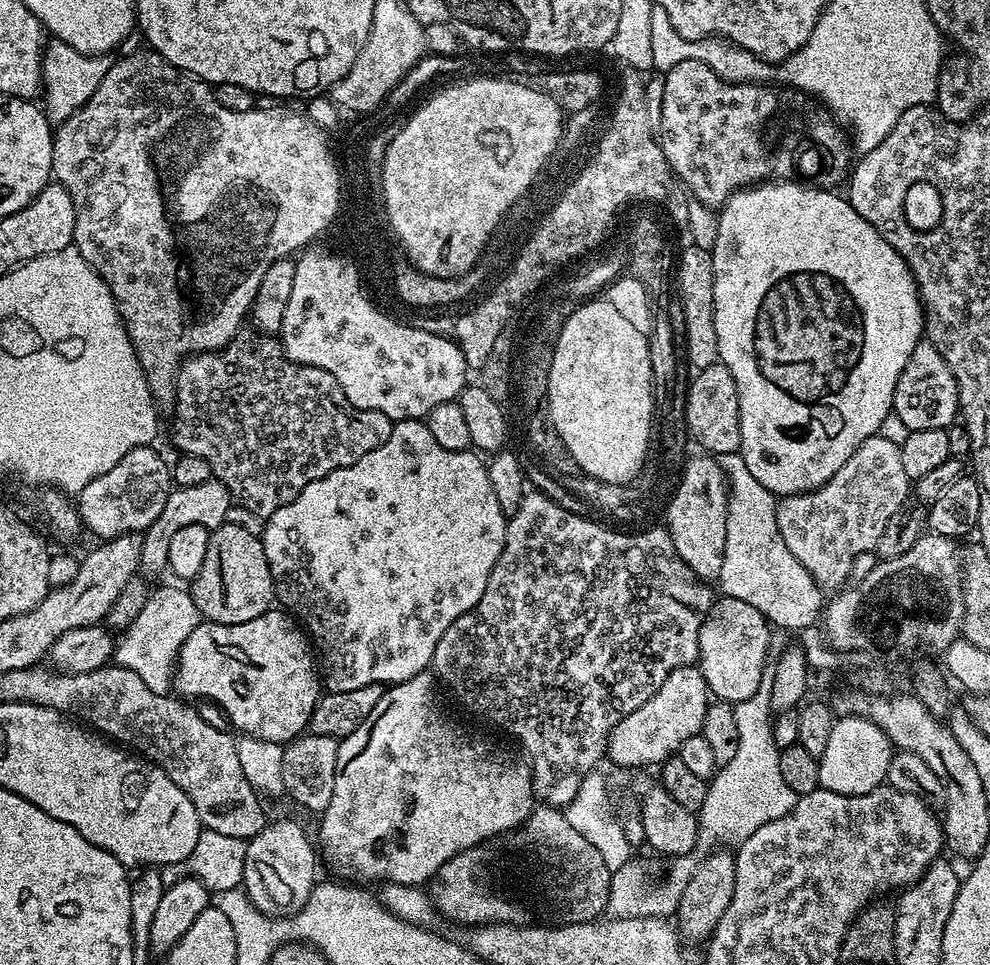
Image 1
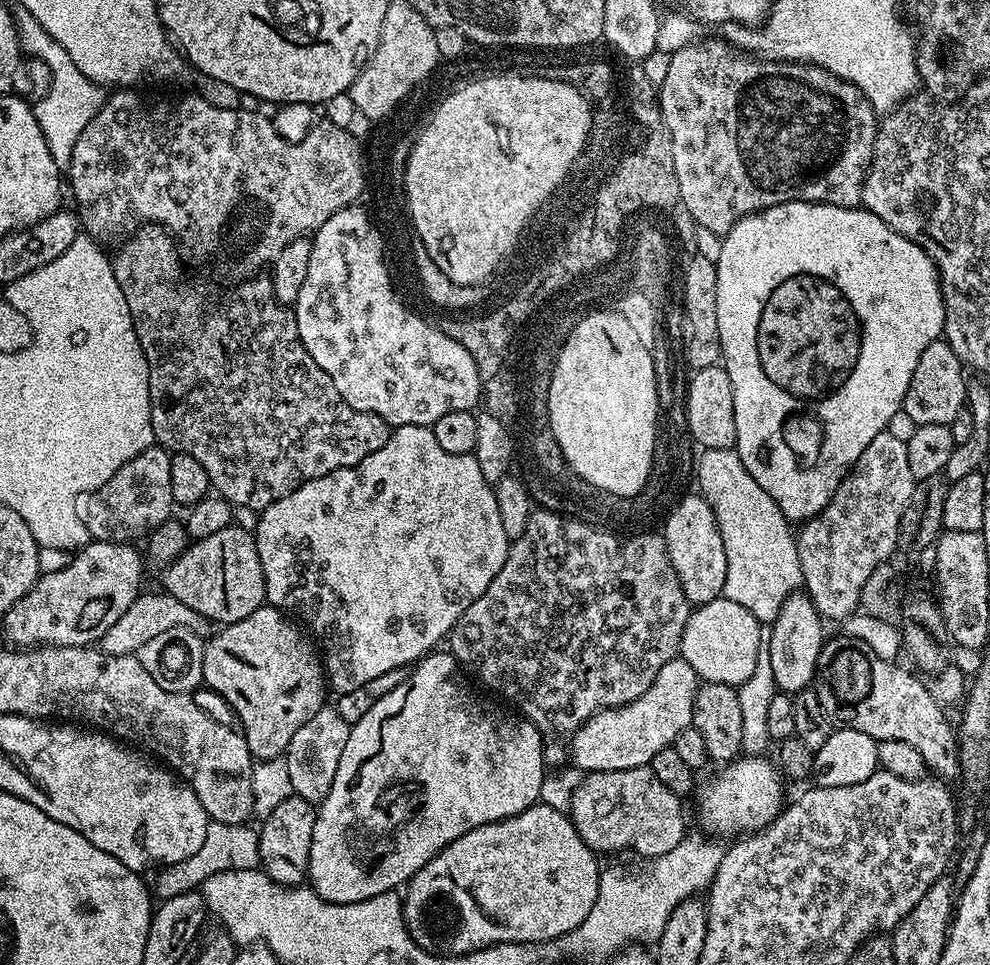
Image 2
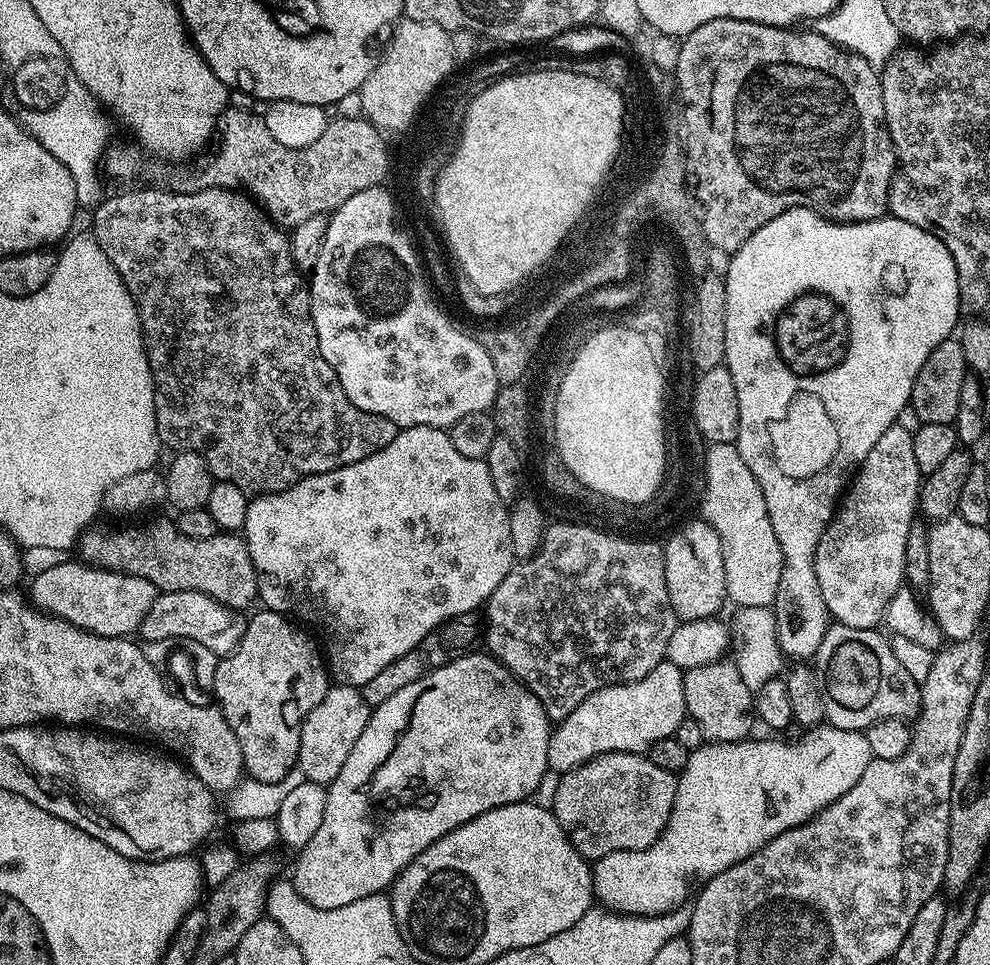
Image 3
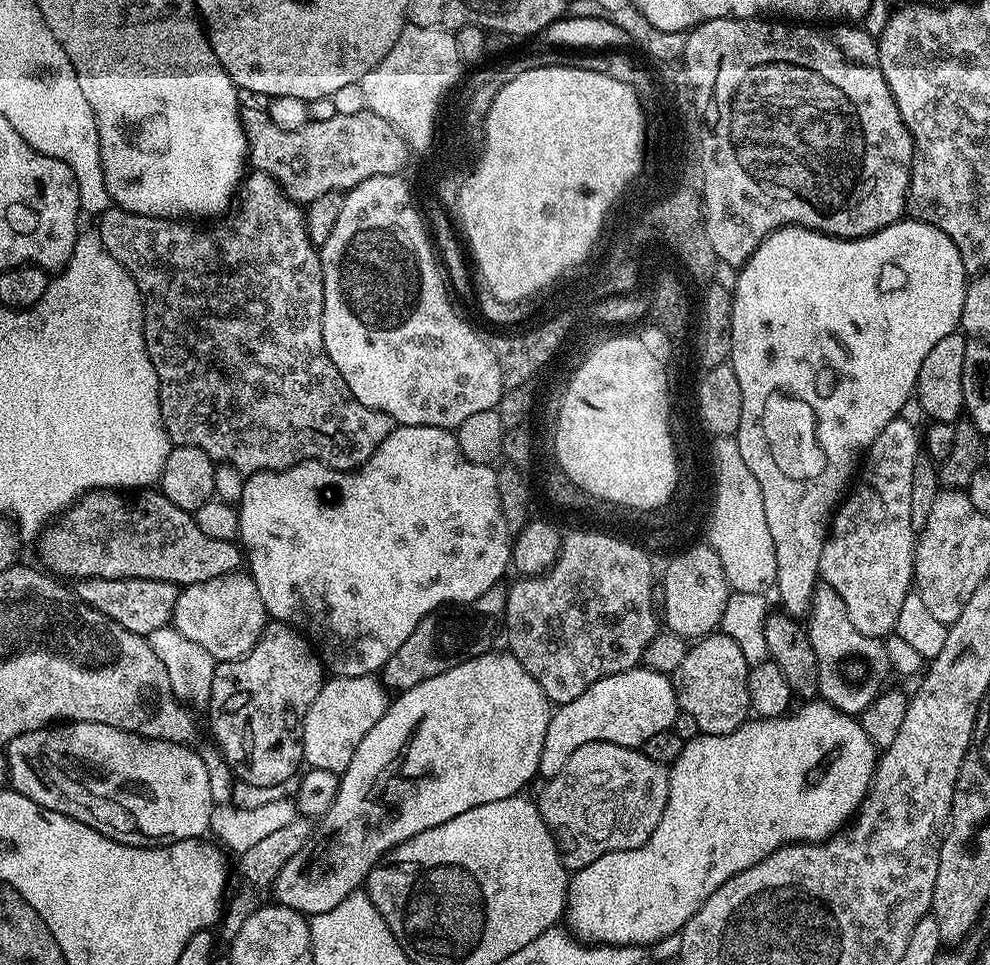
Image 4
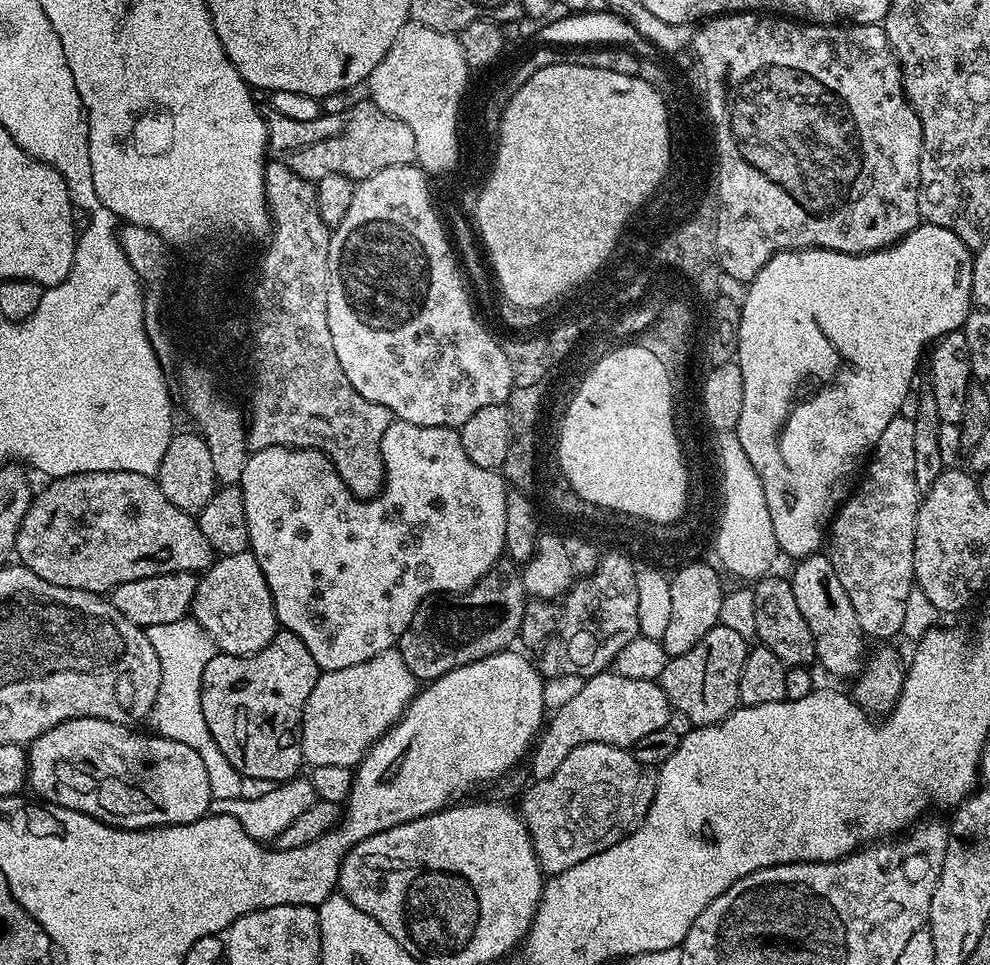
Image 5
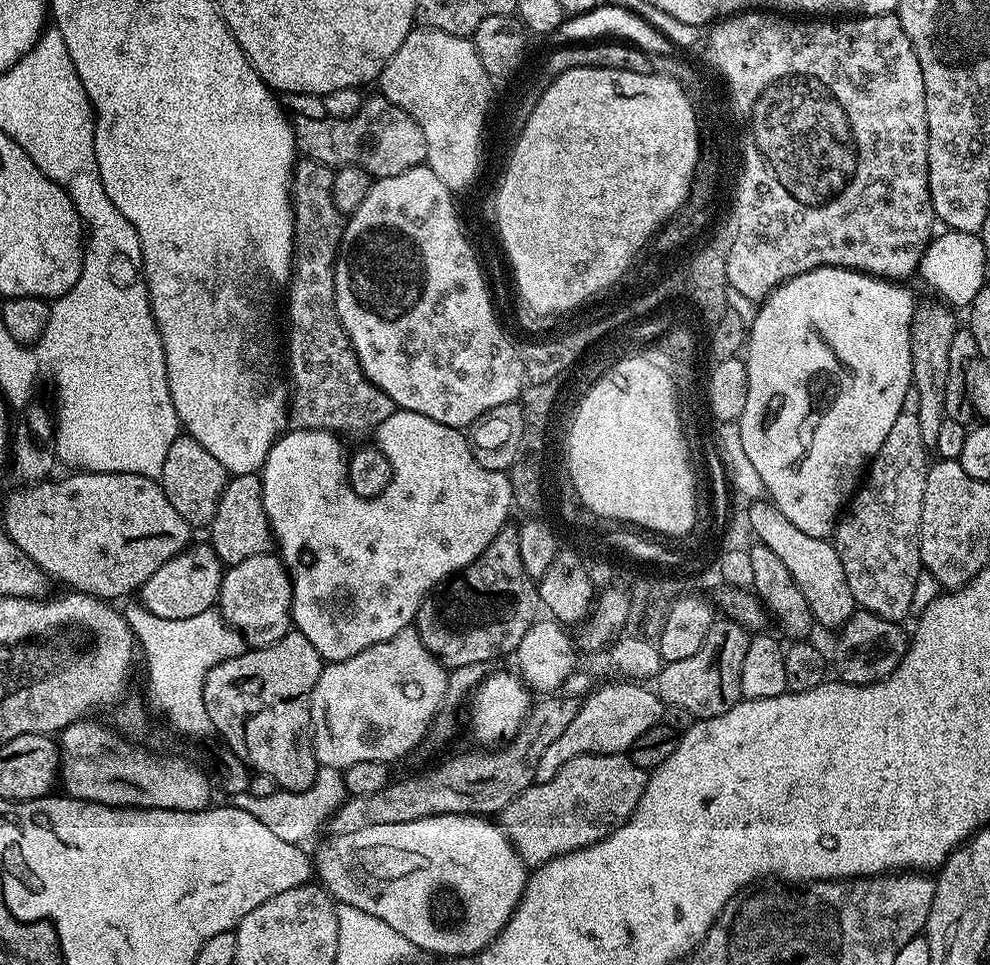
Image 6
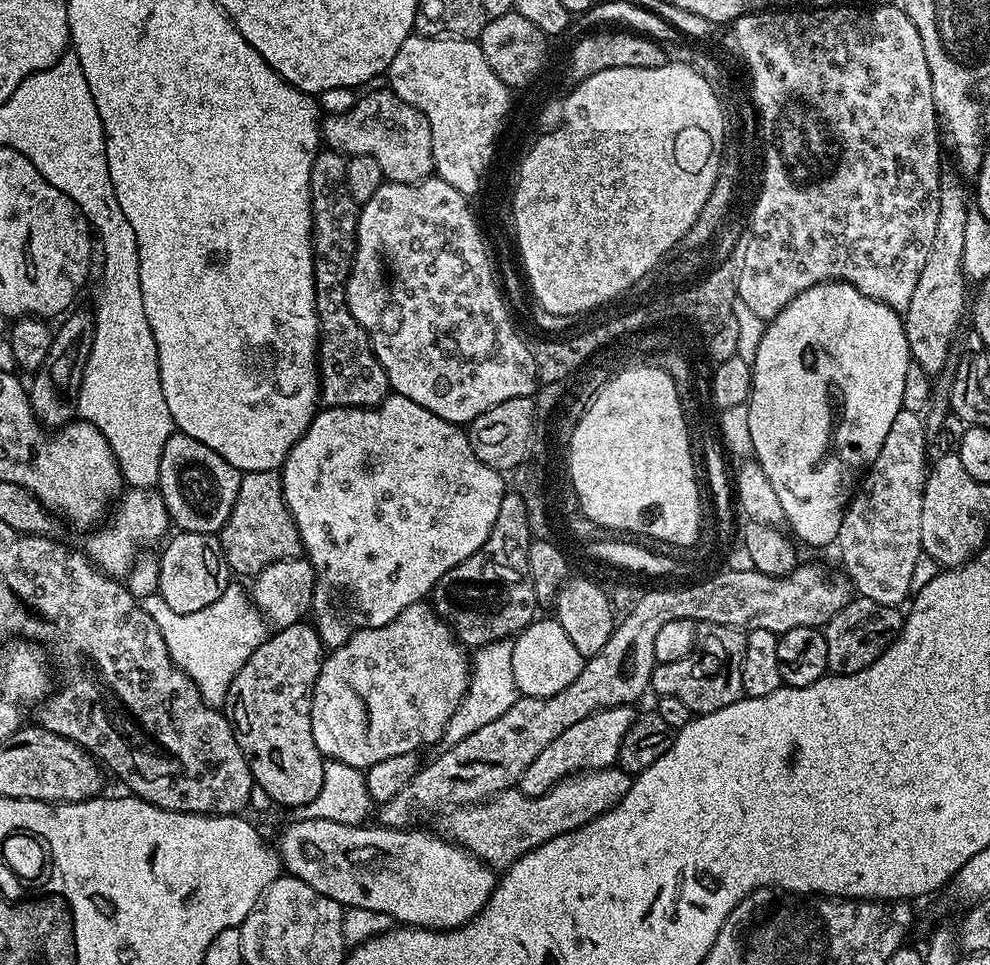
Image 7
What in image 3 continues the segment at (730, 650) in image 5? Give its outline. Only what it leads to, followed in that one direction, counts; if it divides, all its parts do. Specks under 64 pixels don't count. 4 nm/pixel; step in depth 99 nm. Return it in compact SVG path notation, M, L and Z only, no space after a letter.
M731 659L715 660L684 672L684 706L687 715L702 726L705 741L725 744L747 740L753 735L754 692L742 682L738 666Z

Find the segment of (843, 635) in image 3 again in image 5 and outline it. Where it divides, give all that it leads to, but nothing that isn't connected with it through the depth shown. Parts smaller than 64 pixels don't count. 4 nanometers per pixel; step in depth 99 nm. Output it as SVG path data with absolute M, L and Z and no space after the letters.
M808 554L790 575L790 583L794 590L794 598L798 601L798 610L802 610L802 618L806 618L806 626L810 626L810 634L814 634L814 650L816 660L832 676L849 676L855 678L860 675L861 667L866 659L864 643L866 637L858 626L858 614L854 614L854 606L846 594L842 582L838 582L838 570L834 570L831 559L824 554Z

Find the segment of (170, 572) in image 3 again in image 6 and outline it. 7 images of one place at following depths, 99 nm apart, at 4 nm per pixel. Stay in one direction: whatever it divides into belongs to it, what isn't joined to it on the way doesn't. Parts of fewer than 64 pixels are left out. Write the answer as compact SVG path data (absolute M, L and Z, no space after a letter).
M83 470L68 475L72 476L64 476L61 480L45 478L17 487L20 489L10 493L4 504L3 532L53 581L61 580L69 589L116 602L119 596L128 596L131 592L133 595L158 566L170 562L170 558L189 547L193 529L186 518L174 510L170 498L166 498L164 489L153 477Z

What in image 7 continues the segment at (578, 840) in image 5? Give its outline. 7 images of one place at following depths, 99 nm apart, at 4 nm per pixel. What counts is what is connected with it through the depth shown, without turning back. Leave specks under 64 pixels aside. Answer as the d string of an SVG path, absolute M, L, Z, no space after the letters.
M619 766L578 772L560 780L541 796L527 796L519 790L509 790L479 804L449 807L440 820L439 831L489 868L507 870L515 860L550 842L550 838L573 832L611 810L626 798L626 790L630 790L632 782L633 777Z

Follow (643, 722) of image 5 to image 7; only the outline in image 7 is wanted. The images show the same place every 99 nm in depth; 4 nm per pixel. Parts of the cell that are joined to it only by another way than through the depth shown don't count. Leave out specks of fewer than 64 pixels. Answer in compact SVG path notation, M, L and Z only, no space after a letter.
M631 707L603 708L586 718L582 722L574 722L570 730L562 730L530 766L526 766L526 774L522 774L518 790L527 796L541 796L546 794L560 780L574 776L578 772L590 772L594 768L611 768L620 759L620 747L625 734L630 730L634 719Z

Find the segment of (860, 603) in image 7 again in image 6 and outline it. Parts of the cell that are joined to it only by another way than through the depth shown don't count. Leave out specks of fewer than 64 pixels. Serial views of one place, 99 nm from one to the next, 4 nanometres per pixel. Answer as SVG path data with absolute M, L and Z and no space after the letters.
M857 610L838 630L836 640L836 672L845 684L876 684L884 680L902 662L910 639L895 620L887 620L873 612Z

